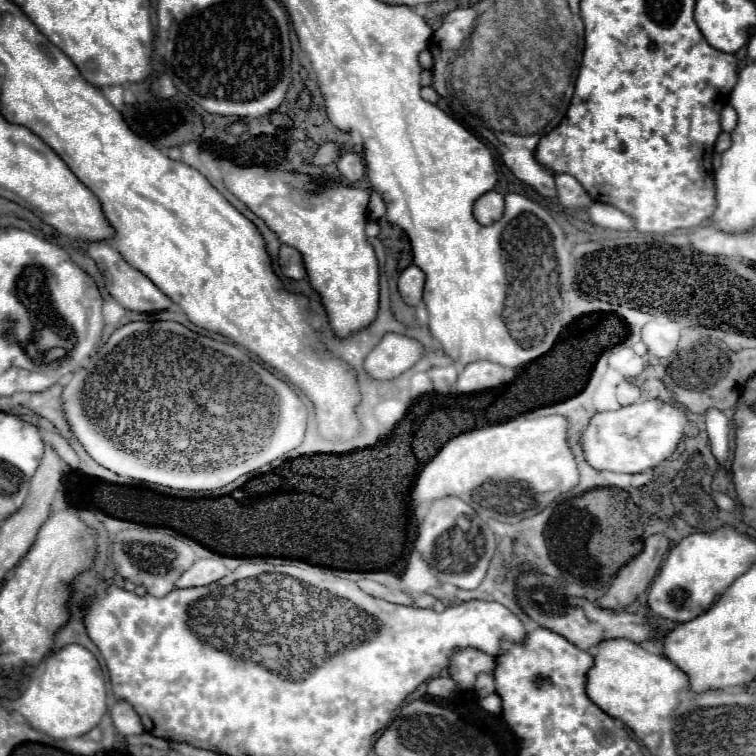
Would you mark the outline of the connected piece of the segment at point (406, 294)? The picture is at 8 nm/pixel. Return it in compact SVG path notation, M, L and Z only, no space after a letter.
M413 264L409 266L401 276L399 276L399 294L407 306L417 306L423 296L423 284L425 284L425 274Z

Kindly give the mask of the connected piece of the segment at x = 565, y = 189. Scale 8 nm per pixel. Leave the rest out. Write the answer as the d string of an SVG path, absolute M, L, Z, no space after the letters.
M555 174L557 184L557 198L567 208L583 208L591 202L591 196L585 192L585 188L569 174Z

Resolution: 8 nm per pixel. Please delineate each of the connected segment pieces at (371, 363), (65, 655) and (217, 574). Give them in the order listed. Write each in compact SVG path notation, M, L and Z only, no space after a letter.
M389 332L365 358L363 370L369 380L393 380L421 360L425 348L419 340Z
M69 644L49 656L39 670L23 684L21 694L9 700L7 708L19 712L33 728L53 738L75 738L95 728L107 712L107 692L97 658L79 644Z
M201 558L197 560L189 570L185 570L181 574L181 578L177 580L175 588L195 588L195 586L209 586L213 582L217 582L219 578L223 578L227 574L227 568L217 562L217 560L209 560L209 558Z

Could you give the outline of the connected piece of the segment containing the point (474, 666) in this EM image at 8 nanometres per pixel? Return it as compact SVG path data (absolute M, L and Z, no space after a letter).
M461 648L453 652L447 670L461 690L473 690L477 674L479 672L493 674L493 668L495 668L493 656L475 648Z

